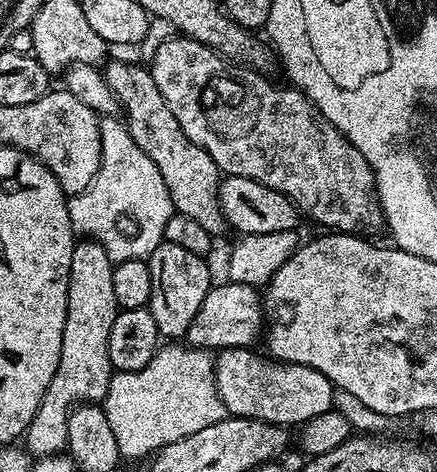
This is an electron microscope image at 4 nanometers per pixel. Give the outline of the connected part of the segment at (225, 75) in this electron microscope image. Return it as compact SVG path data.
M172 34L169 40L157 46L150 71L162 98L166 98L166 106L170 106L174 118L178 118L178 126L186 130L186 138L198 142L204 156L217 164L221 173L250 178L262 182L262 186L270 186L270 190L278 190L290 197L307 219L309 216L324 230L372 234L368 232L385 227L370 162L358 154L355 146L304 97L299 88L279 88L268 81L267 75L226 60L213 48L183 34Z

